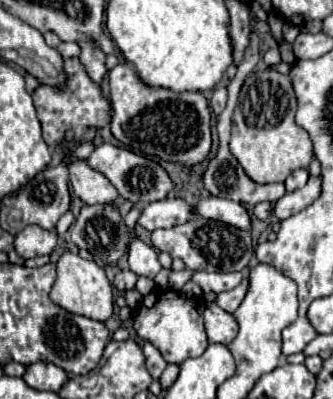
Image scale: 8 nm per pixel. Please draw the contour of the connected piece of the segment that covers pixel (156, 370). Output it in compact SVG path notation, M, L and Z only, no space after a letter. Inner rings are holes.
M149 341L143 345L143 351L145 351L145 357L147 357L147 369L149 369L149 375L153 379L159 379L163 369L167 367L167 361L163 359L163 355L159 353L159 349L155 349L155 345L151 345Z

